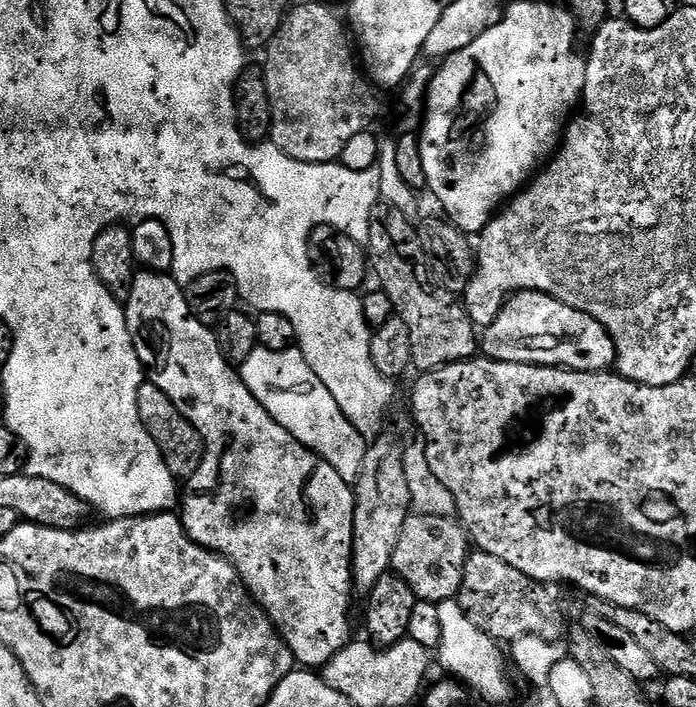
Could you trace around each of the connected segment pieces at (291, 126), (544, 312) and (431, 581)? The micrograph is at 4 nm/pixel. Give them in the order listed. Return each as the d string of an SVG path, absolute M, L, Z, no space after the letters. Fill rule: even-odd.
M299 4L287 13L280 23L276 37L266 49L268 61L263 61L262 64L272 107L270 140L278 150L298 162L334 164L343 157L346 145L357 134L373 127L372 123L376 120L376 96L372 93L373 85L358 63L345 21L341 17L340 21L324 4Z
M517 292L510 296L503 310L493 315L492 324L483 329L482 352L489 360L533 364L543 368L569 368L572 372L606 372L616 362L614 338L610 338L608 331L593 316L574 310L574 306L566 306L566 302L544 292Z
M410 514L402 526L402 538L394 549L391 571L408 583L417 600L441 604L459 597L470 551L468 529L451 516Z

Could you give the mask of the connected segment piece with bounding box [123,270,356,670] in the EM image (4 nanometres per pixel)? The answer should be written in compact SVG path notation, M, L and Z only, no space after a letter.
M147 270L137 271L132 284L128 287L128 295L123 301L123 306L124 317L128 323L128 333L134 342L134 350L138 354L140 363L146 369L147 379L154 386L158 386L158 390L165 392L170 398L170 402L174 402L174 406L178 406L180 413L198 430L204 443L204 461L200 464L200 469L191 476L182 488L182 508L184 504L182 519L188 536L198 546L211 552L217 552L220 556L225 556L235 566L236 573L240 575L240 581L248 587L248 591L251 592L257 604L264 609L265 614L272 619L276 629L284 637L286 646L292 652L292 659L297 665L308 670L323 669L324 665L330 662L330 658L334 658L334 654L343 650L354 636L352 633L352 596L354 597L352 547L354 546L356 493L353 485L347 484L342 478L342 474L338 474L338 470L334 470L334 466L330 466L330 462L315 456L309 448L302 446L302 442L298 442L298 438L294 438L294 434L290 434L282 426L278 426L278 422L274 422L274 418L270 418L270 414L261 406L258 398L254 398L254 394L250 394L250 390L241 378L239 371L222 354L216 341L215 331L209 325L198 322L198 318L194 318L194 314L184 297L184 288L171 275Z

